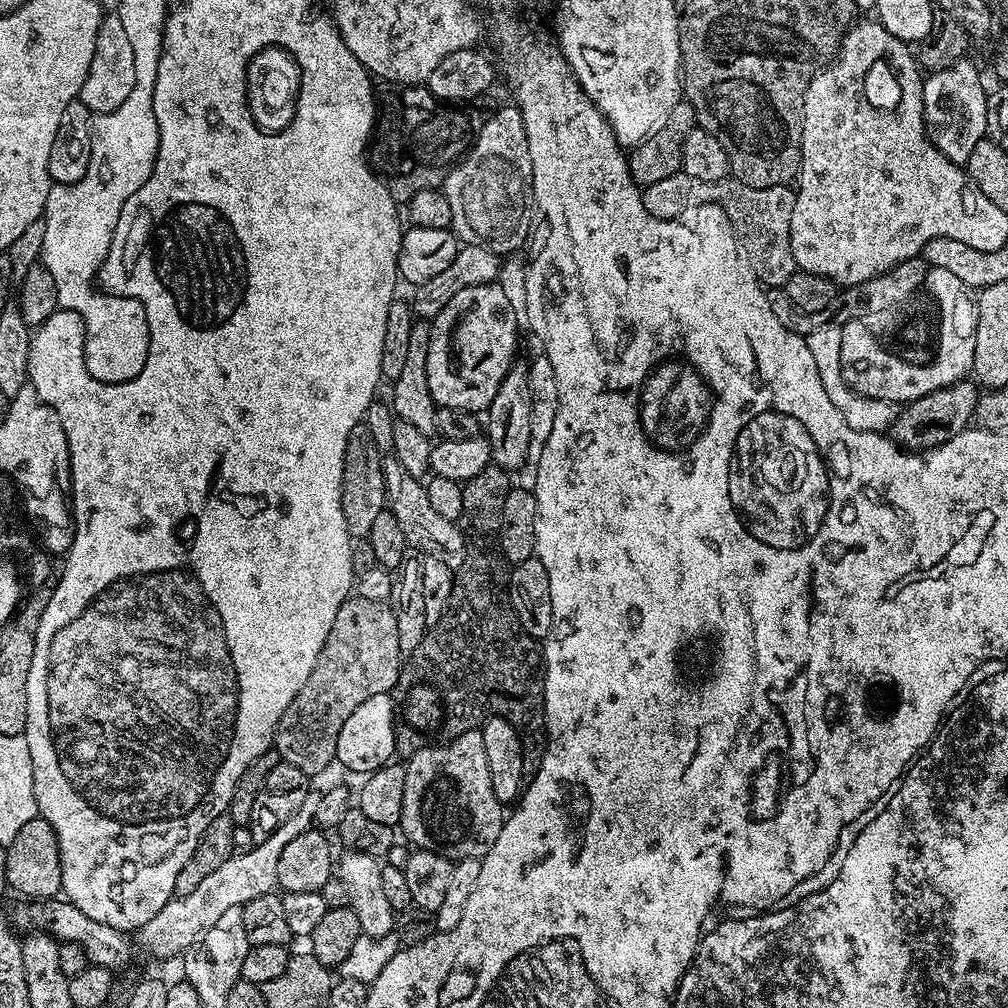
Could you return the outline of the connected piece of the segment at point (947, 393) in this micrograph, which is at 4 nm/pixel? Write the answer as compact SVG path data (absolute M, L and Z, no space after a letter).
M972 378L960 380L957 384L951 384L942 390L934 390L910 404L903 405L891 426L890 435L905 450L936 448L973 423L976 403L980 401L981 395L981 389Z

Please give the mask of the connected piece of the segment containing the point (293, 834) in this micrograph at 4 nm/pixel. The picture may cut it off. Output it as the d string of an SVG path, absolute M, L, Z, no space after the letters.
M308 793L299 809L286 818L286 822L278 830L253 845L249 851L233 853L230 859L222 862L218 869L205 878L190 894L173 895L172 899L166 902L166 906L162 906L162 910L158 910L158 914L154 914L150 922L146 922L146 926L138 930L141 946L152 956L177 955L176 957L179 957L203 932L210 930L210 927L214 926L226 911L241 908L246 902L273 891L276 885L278 857L282 854L283 847L313 825L313 814L317 810L319 801L317 793Z

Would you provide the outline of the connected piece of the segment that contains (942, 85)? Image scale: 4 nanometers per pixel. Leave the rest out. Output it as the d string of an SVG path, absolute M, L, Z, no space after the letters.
M961 58L944 70L924 76L924 128L932 145L946 154L951 164L967 165L974 146L987 137L988 97L979 70L968 58Z

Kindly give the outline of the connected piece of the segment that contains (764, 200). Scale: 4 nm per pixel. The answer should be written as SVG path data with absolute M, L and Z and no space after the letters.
M683 170L662 182L647 185L642 192L646 210L659 220L680 220L683 212L701 206L719 206L730 218L745 260L761 284L772 290L783 289L784 283L798 270L790 250L790 218L794 214L796 193L791 187L779 184L769 188L751 188L735 178L702 182L690 178Z

